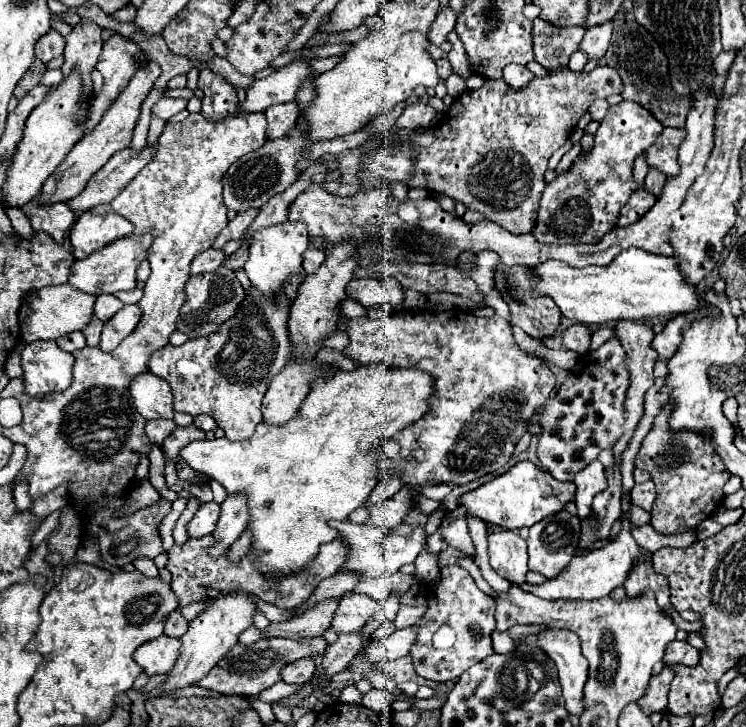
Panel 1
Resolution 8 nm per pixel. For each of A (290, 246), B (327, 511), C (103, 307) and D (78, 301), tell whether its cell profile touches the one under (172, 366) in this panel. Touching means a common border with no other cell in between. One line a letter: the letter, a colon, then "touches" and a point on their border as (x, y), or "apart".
A: touches (264, 293)
B: touches (246, 437)
C: apart
D: apart

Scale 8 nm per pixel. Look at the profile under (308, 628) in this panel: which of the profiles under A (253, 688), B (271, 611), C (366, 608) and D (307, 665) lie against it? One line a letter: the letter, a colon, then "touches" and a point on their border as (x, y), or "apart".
A: touches (291, 638)
B: touches (282, 621)
C: touches (334, 612)
D: apart

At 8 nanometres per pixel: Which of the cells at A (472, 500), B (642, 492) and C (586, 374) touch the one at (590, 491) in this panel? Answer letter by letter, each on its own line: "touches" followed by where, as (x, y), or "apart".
A: touches (575, 490)
B: apart
C: touches (582, 470)

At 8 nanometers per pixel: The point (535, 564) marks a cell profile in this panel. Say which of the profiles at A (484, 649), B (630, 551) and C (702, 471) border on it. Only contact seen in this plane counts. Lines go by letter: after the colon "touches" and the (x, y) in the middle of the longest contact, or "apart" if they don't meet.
A: apart
B: touches (560, 571)
C: apart

